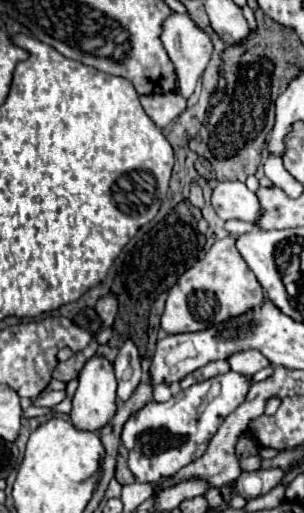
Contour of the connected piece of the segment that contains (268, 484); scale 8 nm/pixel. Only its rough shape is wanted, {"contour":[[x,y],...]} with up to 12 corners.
{"contour":[[261,469],[257,477],[263,481],[263,491],[271,491],[281,481],[285,471]]}

